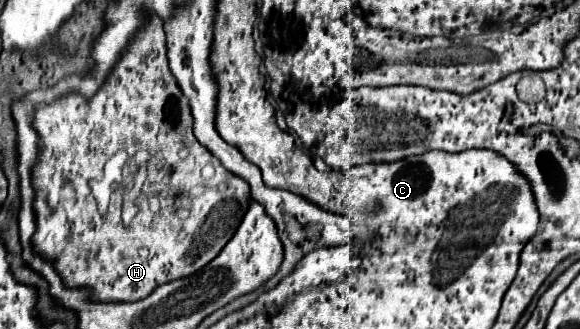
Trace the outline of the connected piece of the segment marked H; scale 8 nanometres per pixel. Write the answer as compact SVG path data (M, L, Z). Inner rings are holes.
M153 16L149 26L139 32L139 40L139 44L129 44L117 68L109 74L107 82L99 88L95 98L91 98L93 102L87 102L83 96L71 94L67 98L55 100L53 104L39 106L35 114L35 128L43 136L43 154L33 174L33 184L37 188L37 232L33 236L33 244L37 252L55 260L57 270L59 274L63 274L67 286L91 286L95 300L141 300L165 282L195 274L207 262L211 262L235 234L249 200L247 182L225 170L223 164L207 148L203 148L199 140L195 140L193 116L187 96L183 94L183 90L179 90L179 84L175 82L171 68L167 66L167 46L163 42L161 18ZM135 146L159 150L159 160L149 160L151 170L147 170L147 180L135 200L139 212L129 222L129 226L125 226L121 218L121 194L117 190L117 184L111 184L111 200L105 216L97 208L91 184L103 178L103 166L115 152L129 152ZM157 164L159 170L169 168L179 176L177 194L163 196L161 212L153 212L153 208L149 206L149 196L153 196L155 172L159 172L155 170Z

